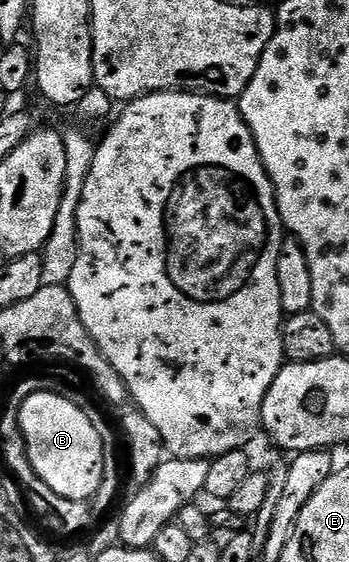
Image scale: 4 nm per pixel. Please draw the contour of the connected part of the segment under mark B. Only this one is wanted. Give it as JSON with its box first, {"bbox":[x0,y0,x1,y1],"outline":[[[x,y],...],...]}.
{"bbox":[19,391,105,503],"outline":[[[52,391],[25,397],[19,409],[19,433],[27,448],[27,460],[53,493],[69,501],[87,503],[94,500],[103,484],[105,453],[101,453],[101,437],[93,429],[89,417],[81,413],[74,399],[66,399]]]}

